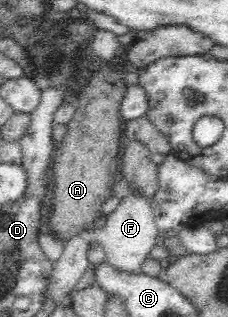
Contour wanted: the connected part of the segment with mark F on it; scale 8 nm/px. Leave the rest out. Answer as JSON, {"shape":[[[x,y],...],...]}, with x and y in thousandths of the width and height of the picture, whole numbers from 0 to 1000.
{"shape":[[[570,606],[482,678],[439,691],[395,738],[404,760],[452,779],[452,817],[465,830],[526,861],[614,868],[627,861],[623,836],[649,820],[658,789],[689,773],[693,741],[667,647]]]}

